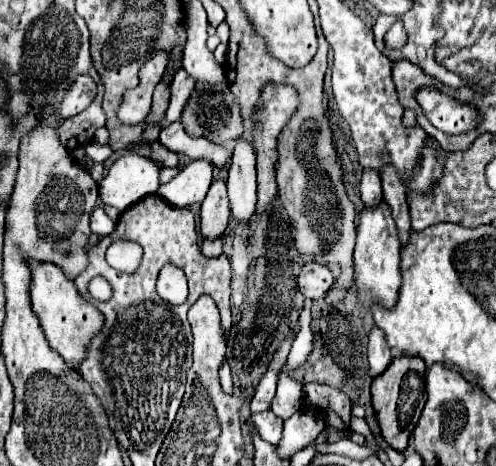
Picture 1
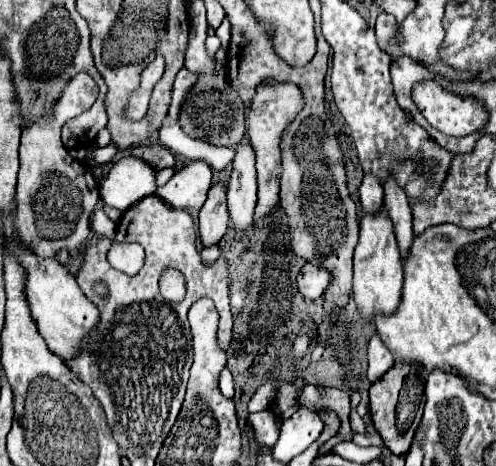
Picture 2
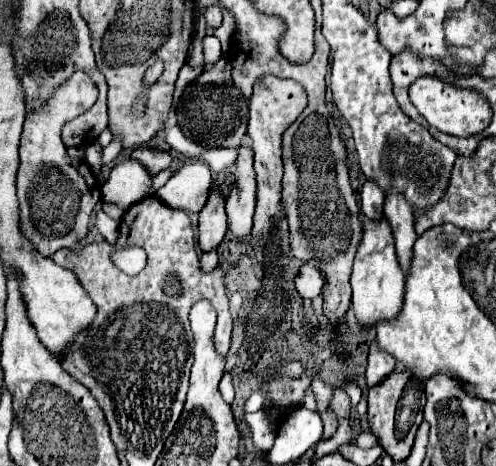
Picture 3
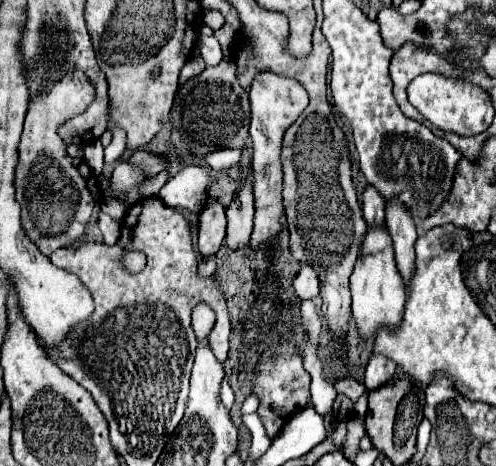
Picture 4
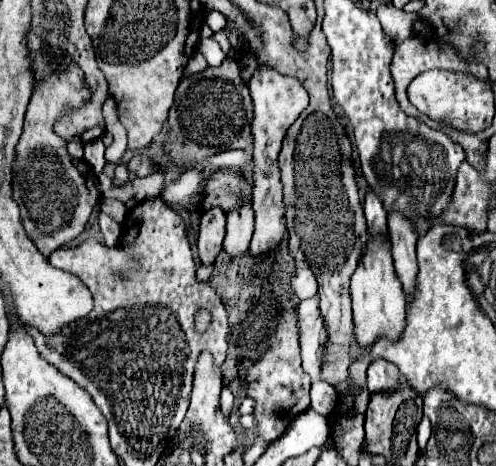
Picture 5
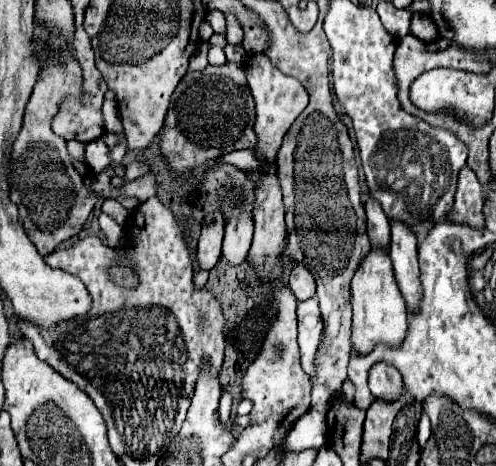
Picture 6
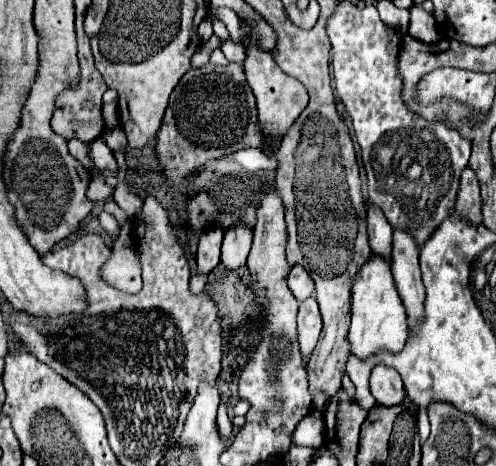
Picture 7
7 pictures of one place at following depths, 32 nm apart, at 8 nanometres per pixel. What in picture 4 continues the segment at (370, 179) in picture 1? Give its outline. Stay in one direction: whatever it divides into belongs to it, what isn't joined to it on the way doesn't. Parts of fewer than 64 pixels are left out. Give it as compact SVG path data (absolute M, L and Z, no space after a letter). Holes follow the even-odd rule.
M368 184L362 192L362 212L370 226L382 226L384 224L384 198L372 184Z

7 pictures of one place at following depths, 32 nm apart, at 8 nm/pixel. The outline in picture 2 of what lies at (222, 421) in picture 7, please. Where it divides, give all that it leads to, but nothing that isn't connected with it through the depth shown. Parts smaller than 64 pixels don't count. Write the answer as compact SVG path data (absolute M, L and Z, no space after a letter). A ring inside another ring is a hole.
M224 368L220 372L220 390L226 398L232 398L234 396L234 386L232 386L232 374L228 372L228 368Z

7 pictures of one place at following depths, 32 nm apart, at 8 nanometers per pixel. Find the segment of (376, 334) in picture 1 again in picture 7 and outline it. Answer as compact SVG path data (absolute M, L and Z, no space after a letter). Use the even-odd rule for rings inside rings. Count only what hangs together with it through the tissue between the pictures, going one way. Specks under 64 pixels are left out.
M378 364L372 368L370 392L376 398L376 402L380 402L384 406L398 404L406 396L400 374L394 368L388 368L384 364Z

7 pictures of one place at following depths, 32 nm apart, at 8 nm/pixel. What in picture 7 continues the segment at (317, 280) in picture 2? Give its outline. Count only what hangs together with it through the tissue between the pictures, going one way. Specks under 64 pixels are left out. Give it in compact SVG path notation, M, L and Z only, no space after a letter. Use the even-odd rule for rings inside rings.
M292 266L288 274L288 288L296 296L296 300L306 300L314 294L314 280L302 266Z

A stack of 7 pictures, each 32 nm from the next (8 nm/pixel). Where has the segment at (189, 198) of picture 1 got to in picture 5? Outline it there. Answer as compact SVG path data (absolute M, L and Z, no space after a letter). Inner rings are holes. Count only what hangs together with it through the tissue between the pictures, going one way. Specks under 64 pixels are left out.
M186 168L174 182L170 182L162 190L162 200L166 204L178 204L178 206L188 208L190 212L196 212L200 210L206 182L208 178L202 174L202 170Z

